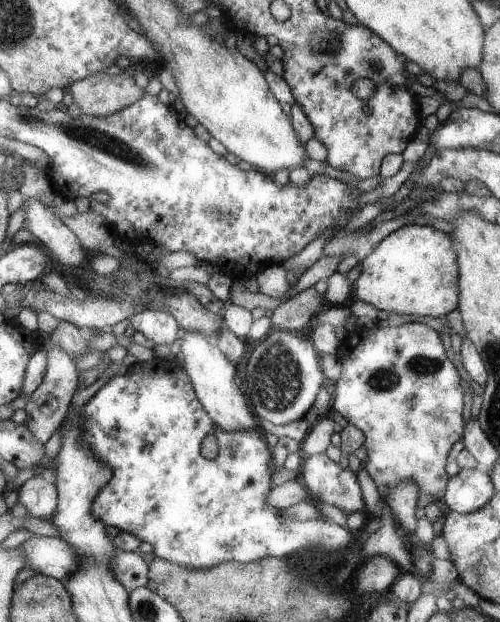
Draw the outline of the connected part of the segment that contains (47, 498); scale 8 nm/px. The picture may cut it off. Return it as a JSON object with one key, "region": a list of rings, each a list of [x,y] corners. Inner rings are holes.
{"region":[[[34,476],[20,487],[18,503],[26,507],[29,516],[52,520],[58,504],[56,485],[44,477]]]}

